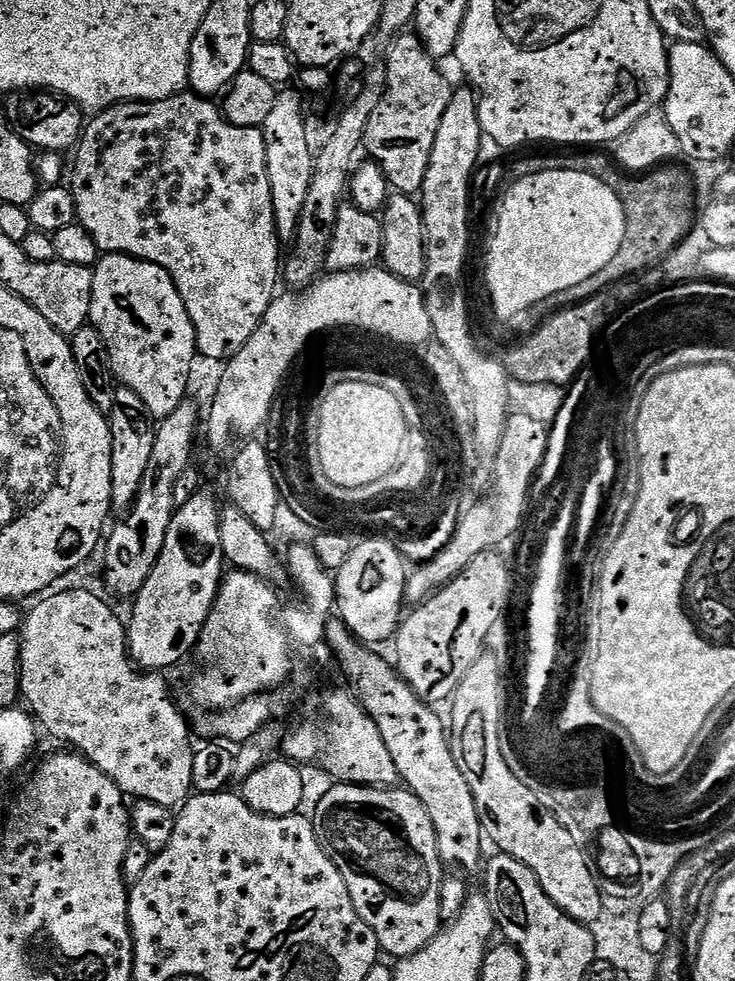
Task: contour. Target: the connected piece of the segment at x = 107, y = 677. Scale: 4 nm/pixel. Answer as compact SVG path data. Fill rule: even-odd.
M68 588L65 592L53 591L43 598L37 599L36 604L22 620L22 627L19 629L18 637L20 642L19 662L19 695L23 703L30 709L31 715L38 721L39 727L44 728L52 736L65 740L65 745L71 746L79 755L85 756L90 763L98 766L109 778L120 787L125 797L135 798L137 801L158 803L159 806L179 809L189 796L193 795L192 773L194 765L193 737L190 735L190 724L182 713L176 709L172 696L168 693L168 684L163 680L161 673L156 670L141 670L134 663L128 650L128 629L125 621L116 617L116 612L100 596L87 592L84 588Z

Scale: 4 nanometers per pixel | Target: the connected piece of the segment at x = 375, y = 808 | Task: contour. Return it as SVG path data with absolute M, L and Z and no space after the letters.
M339 782L331 786L333 788L317 802L316 813L310 816L318 842L322 850L326 850L330 862L338 866L338 874L342 874L358 914L366 926L374 930L381 949L395 958L412 956L428 945L442 927L440 903L446 869L438 854L434 822L430 822L426 806L403 786L369 788L363 784Z

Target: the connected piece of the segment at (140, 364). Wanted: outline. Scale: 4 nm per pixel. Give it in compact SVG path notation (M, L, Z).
M104 254L96 261L92 277L94 290L90 302L90 324L106 346L112 363L112 375L123 387L134 390L136 400L144 403L143 411L153 421L166 419L185 403L190 362L197 354L194 322L190 322L190 314L170 274L156 264L139 260L136 256Z

